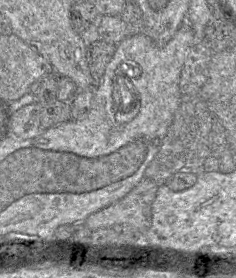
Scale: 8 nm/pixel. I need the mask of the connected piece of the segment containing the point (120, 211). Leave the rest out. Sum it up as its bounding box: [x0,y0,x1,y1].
[85,178,159,231]

